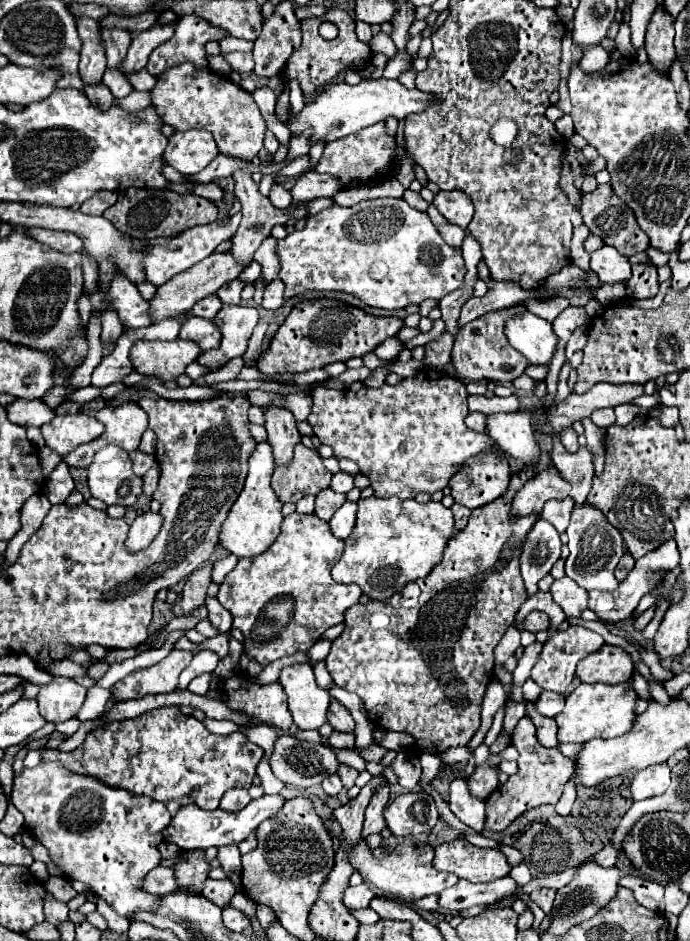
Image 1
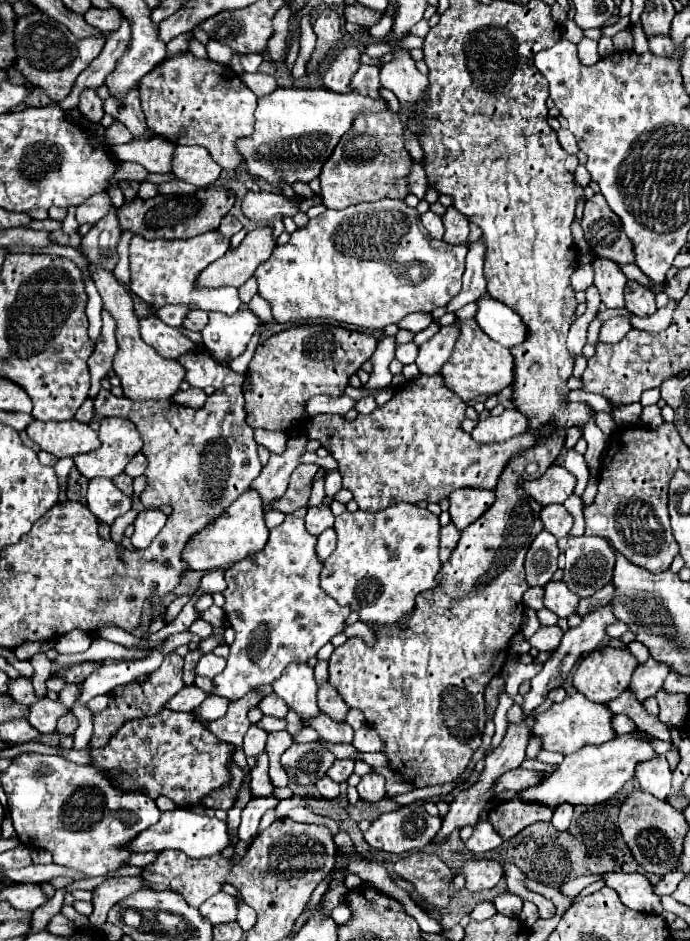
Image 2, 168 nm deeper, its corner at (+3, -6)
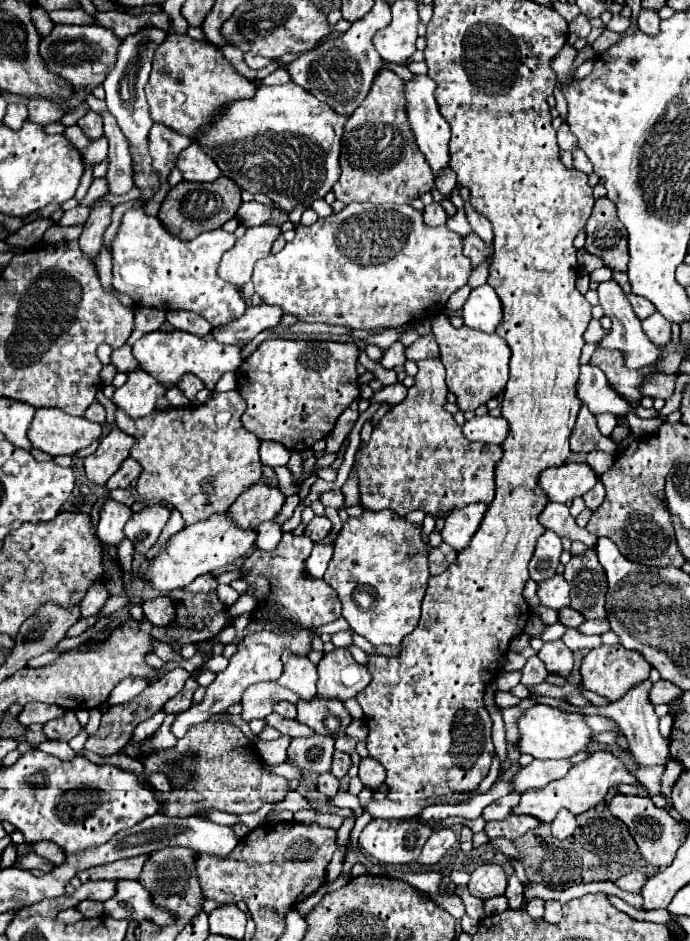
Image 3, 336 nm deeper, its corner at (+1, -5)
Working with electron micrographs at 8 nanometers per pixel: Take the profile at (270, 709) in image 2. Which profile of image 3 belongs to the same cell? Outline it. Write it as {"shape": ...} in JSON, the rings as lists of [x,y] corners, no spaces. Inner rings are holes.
{"shape":[[[280,701],[274,705],[274,713],[286,717],[286,719],[296,719],[296,705],[288,703],[288,701]]]}

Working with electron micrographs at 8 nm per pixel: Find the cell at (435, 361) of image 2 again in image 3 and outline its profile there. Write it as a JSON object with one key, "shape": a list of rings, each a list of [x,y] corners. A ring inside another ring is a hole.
{"shape":[[[432,335],[416,339],[412,345],[406,347],[406,359],[410,361],[422,361],[428,357],[440,357],[440,347]]]}

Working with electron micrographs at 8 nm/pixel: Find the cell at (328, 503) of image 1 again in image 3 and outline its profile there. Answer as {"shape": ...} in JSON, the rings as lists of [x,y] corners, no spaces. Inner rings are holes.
{"shape":[[[314,517],[312,523],[306,527],[304,535],[310,537],[314,543],[318,543],[318,541],[322,541],[330,533],[330,529],[332,529],[332,523],[326,517]]]}

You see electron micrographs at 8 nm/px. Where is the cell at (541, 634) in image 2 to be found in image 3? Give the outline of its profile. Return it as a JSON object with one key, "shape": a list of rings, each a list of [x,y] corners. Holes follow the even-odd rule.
{"shape":[[[560,639],[544,643],[544,647],[542,647],[542,651],[538,653],[538,657],[540,657],[542,663],[546,665],[548,673],[568,679],[574,661],[572,661],[572,651],[570,651]]]}

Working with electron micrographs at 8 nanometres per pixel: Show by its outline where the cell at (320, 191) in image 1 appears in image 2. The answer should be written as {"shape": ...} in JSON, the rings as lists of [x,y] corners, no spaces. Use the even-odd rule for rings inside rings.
{"shape":[[[248,192],[242,202],[242,212],[250,220],[258,220],[258,222],[272,220],[272,218],[276,218],[276,214],[296,216],[302,200],[304,200],[304,196],[288,198],[278,192],[274,192],[274,194],[272,192]]]}

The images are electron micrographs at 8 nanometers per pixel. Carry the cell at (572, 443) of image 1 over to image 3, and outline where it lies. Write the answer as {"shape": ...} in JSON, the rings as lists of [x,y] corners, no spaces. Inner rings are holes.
{"shape":[[[580,409],[578,421],[570,435],[570,449],[574,453],[590,453],[590,451],[616,451],[616,443],[610,437],[604,437],[596,427],[596,417],[588,413],[588,409]]]}

